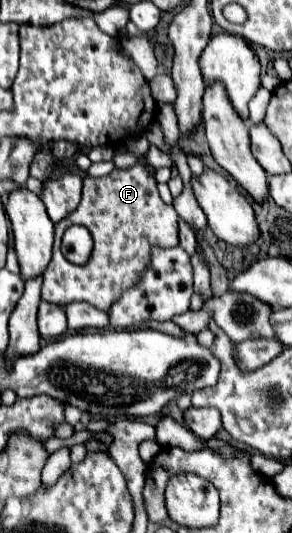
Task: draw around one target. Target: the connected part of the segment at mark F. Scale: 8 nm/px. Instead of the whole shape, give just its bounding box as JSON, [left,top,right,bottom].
[43,165,179,313]

